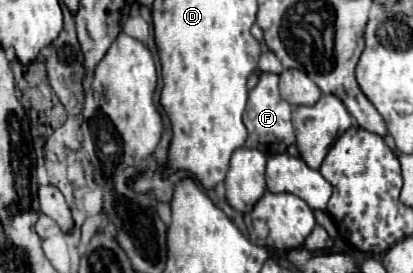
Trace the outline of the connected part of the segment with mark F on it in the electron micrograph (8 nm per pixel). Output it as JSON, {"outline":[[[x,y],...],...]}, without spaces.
{"outline":[[[258,73],[258,85],[248,95],[248,105],[244,113],[244,125],[248,129],[246,147],[258,149],[266,155],[274,155],[278,151],[286,151],[294,143],[294,129],[290,123],[292,107],[278,93],[278,75],[274,73]]]}

